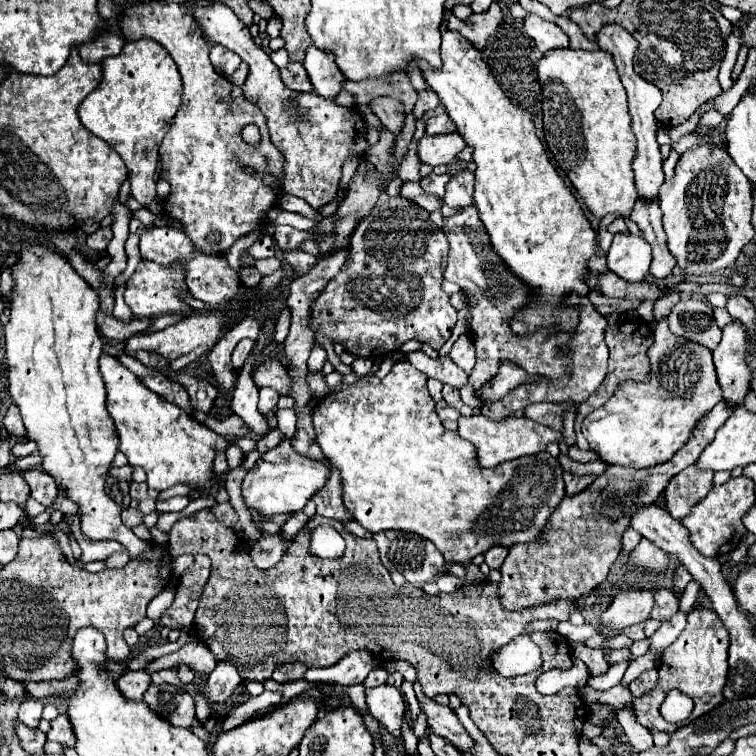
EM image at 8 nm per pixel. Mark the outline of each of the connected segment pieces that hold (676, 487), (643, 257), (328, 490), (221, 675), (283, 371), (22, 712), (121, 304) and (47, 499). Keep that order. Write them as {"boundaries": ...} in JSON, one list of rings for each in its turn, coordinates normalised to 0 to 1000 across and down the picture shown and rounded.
{"boundaries":[[[[914,614],[903,624],[898,624],[877,651],[882,677],[893,688],[901,688],[903,683],[909,683],[909,677],[927,659],[933,659],[935,651],[943,646],[940,635],[943,635],[943,624],[925,622],[919,614]]],[[[816,310],[803,333],[803,354],[819,368],[843,373],[858,360],[861,325],[848,312]]],[[[438,619],[438,632],[433,643],[414,656],[414,664],[419,667],[419,680],[430,685],[440,685],[451,693],[464,690],[467,685],[462,683],[462,675],[454,667],[454,646],[451,646],[451,630],[446,627],[446,619]]],[[[287,876],[284,886],[274,897],[271,921],[282,934],[292,934],[308,921],[316,905],[319,905],[319,894],[313,892],[313,884],[303,876]]],[[[353,474],[337,492],[337,508],[343,513],[356,511],[366,516],[372,524],[377,524],[385,516],[385,500],[380,487],[366,474]]],[[[36,923],[33,929],[28,929],[25,934],[25,952],[30,958],[36,958],[38,963],[49,963],[52,952],[54,952],[54,939],[57,939],[57,929],[46,926],[46,923]]],[[[157,378],[157,381],[152,384],[152,407],[149,407],[149,418],[157,421],[157,423],[163,423],[163,426],[171,426],[176,418],[173,418],[171,405],[168,405],[165,397],[163,397],[163,384],[165,384],[165,378]]],[[[33,622],[30,632],[33,632],[33,638],[41,646],[41,656],[49,664],[54,664],[57,669],[67,672],[70,664],[73,664],[73,659],[75,659],[73,635],[62,624],[57,624],[57,622]]]]}

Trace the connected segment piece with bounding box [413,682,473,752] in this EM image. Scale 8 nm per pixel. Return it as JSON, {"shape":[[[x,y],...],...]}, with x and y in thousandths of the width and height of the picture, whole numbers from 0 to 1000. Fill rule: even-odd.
{"shape":[[[549,902],[546,910],[549,910],[552,926],[554,926],[554,931],[557,931],[557,939],[560,939],[562,947],[565,947],[567,963],[570,963],[578,974],[591,976],[602,989],[607,989],[607,992],[612,992],[612,995],[620,995],[620,989],[626,987],[626,979],[623,979],[620,971],[615,968],[615,963],[612,963],[612,958],[607,955],[607,950],[602,947],[602,942],[599,942],[597,937],[591,937],[591,934],[581,934],[573,923],[562,923],[554,902]]]}

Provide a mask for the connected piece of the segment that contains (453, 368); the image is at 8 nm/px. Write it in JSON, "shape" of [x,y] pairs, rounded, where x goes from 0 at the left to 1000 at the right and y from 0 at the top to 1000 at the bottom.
{"shape":[[[549,463],[549,466],[541,468],[541,479],[544,479],[552,489],[562,492],[567,500],[575,500],[575,503],[581,503],[581,505],[586,505],[586,508],[594,508],[594,511],[604,513],[604,516],[610,516],[610,513],[618,508],[618,500],[620,500],[620,497],[615,495],[615,489],[607,487],[594,471],[565,474],[560,466]]]}

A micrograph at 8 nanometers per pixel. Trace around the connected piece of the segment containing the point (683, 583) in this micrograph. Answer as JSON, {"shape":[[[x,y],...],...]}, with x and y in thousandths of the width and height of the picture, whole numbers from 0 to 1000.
{"shape":[[[896,743],[896,751],[890,754],[890,759],[893,759],[893,762],[890,762],[890,783],[896,783],[896,791],[901,791],[915,763],[909,753],[903,751],[901,743]]]}

